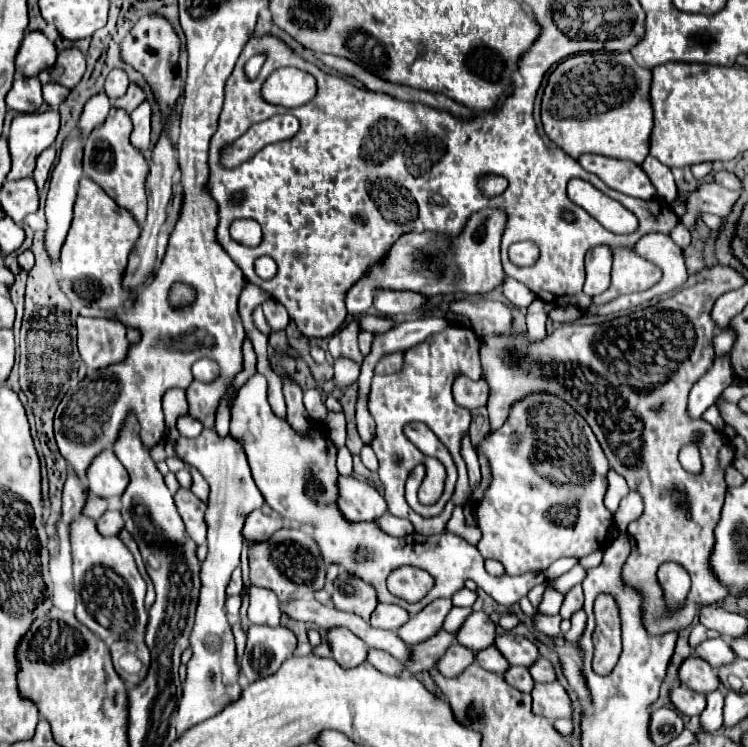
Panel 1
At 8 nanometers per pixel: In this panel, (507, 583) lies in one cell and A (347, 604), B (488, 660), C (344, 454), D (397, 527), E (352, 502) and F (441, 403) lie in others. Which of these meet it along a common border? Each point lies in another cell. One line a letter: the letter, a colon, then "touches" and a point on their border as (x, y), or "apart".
A: touches (364, 583)
B: apart
C: touches (335, 462)
D: touches (389, 533)
E: touches (341, 510)
F: touches (429, 536)

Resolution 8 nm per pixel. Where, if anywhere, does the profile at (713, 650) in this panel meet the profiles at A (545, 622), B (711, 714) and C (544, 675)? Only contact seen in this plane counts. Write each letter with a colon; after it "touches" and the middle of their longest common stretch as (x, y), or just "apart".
A: apart
B: apart
C: apart

